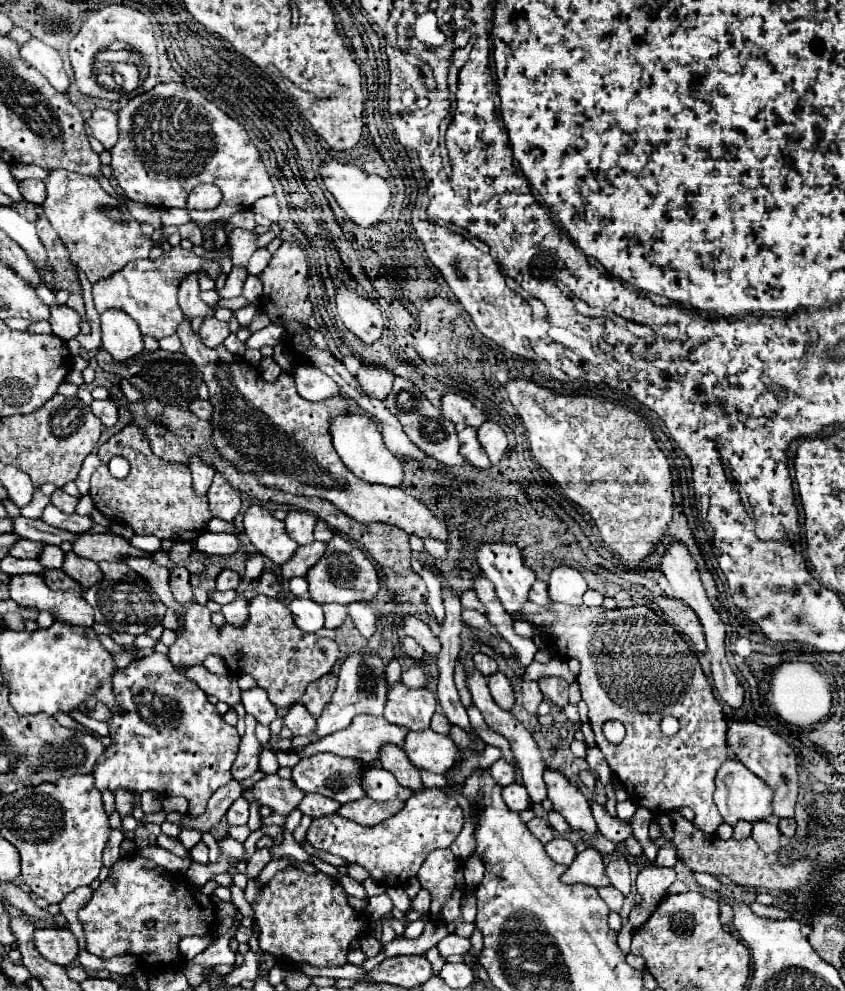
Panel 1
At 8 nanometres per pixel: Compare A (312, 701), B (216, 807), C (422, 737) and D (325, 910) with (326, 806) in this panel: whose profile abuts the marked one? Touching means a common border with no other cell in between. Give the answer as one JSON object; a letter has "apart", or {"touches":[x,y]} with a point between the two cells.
{"A":"apart","B":"apart","C":"apart","D":"apart"}

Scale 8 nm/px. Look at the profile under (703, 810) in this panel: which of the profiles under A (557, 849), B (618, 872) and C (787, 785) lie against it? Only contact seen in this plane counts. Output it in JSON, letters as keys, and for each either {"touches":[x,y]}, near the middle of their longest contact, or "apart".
{"A":"apart","B":"apart","C":{"touches":[725,738]}}

